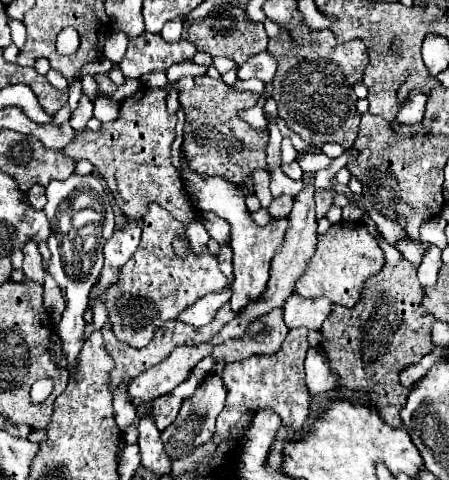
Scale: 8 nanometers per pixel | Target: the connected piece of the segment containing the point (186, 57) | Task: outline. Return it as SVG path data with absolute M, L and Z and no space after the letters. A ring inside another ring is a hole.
M144 32L128 43L128 51L120 63L126 79L140 79L150 71L166 71L174 63L192 61L196 47L188 39L166 43L160 34Z

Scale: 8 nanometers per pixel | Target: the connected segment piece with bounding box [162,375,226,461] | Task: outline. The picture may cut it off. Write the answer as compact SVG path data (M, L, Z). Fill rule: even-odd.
M208 375L200 383L200 387L196 389L196 393L182 403L178 419L172 423L172 427L168 427L162 433L164 451L170 457L170 461L188 455L190 451L194 451L196 447L200 447L202 443L206 443L206 441L212 439L212 435L214 435L214 421L216 421L218 413L222 411L224 401L226 401L226 387L224 387L222 379L218 375Z

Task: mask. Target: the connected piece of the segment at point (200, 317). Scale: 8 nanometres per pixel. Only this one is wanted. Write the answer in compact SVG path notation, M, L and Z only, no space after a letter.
M230 285L224 287L224 291L212 291L204 297L200 297L192 307L188 307L188 311L182 311L178 315L178 321L190 323L190 325L196 325L196 327L204 327L212 321L218 307L222 303L226 303L228 299L230 299Z

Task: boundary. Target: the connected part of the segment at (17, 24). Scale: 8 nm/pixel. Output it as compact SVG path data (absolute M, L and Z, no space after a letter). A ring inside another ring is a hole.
M8 17L8 24L11 30L11 37L13 43L21 49L27 38L26 28L24 24L16 19L12 19L12 17Z

